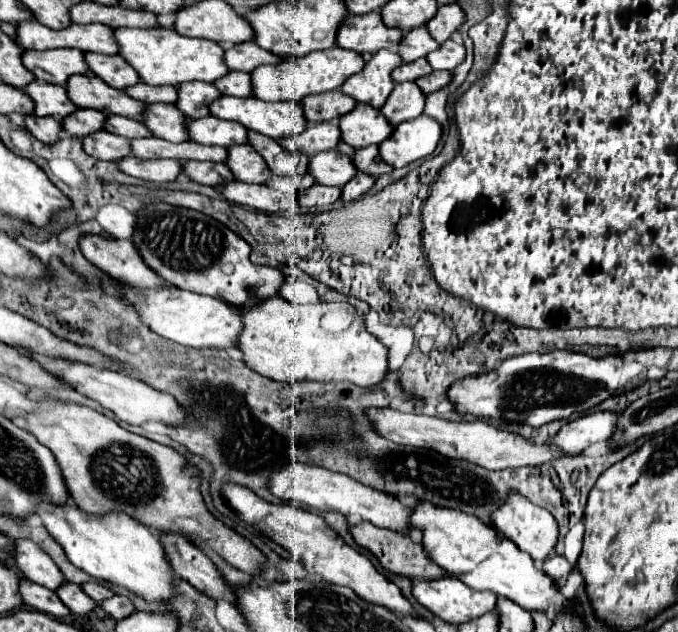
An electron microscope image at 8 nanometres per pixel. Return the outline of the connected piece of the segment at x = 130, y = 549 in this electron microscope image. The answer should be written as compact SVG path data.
M46 501L38 503L34 513L42 519L46 531L58 545L62 545L66 557L78 569L100 581L126 587L150 603L164 603L170 595L174 595L174 585L170 581L172 567L164 557L160 539L136 519L114 511L88 519L86 513L74 505L54 505Z

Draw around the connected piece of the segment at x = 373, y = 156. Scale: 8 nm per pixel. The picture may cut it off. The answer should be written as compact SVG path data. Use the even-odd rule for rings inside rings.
M364 147L362 151L356 151L354 165L358 167L358 171L368 173L368 175L372 175L372 177L390 173L390 171L394 169L394 167L390 167L388 163L384 163L384 161L380 159L378 147Z

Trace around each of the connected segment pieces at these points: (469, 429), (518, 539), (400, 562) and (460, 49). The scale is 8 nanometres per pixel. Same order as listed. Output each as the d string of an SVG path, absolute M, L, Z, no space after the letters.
M368 409L370 421L374 421L378 433L400 445L414 445L424 449L434 449L436 453L450 459L466 459L490 471L502 471L508 467L538 467L562 457L572 457L556 445L534 445L524 435L500 429L486 421L472 423L452 423L440 417L426 417L416 413L400 413L394 409Z
M510 491L506 501L496 511L492 511L490 521L498 531L502 531L502 535L506 535L506 539L512 539L518 545L520 551L528 553L534 559L536 565L542 565L542 561L548 555L554 553L554 545L556 545L556 539L558 539L556 519L544 507L538 507L538 505L530 503L520 493Z
M358 523L358 525L350 525L348 527L350 535L354 537L354 541L368 549L378 561L380 565L390 571L390 573L396 573L396 575L404 575L408 579L424 579L424 581L430 581L430 579L440 579L442 575L446 575L442 571L442 567L438 567L434 561L428 559L428 555L422 551L422 545L420 543L414 543L410 539L410 535L404 535L404 533L398 533L398 531L390 531L390 529L382 529L382 527L376 527L372 523Z
M448 39L438 51L432 51L428 57L430 65L434 69L446 69L446 71L452 71L456 69L460 63L464 63L466 59L466 49L464 45L456 43L454 39Z

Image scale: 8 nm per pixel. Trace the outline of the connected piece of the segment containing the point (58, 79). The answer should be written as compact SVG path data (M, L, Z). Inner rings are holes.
M54 49L54 51L24 51L24 67L34 73L38 81L66 85L72 75L88 75L90 67L82 51Z

